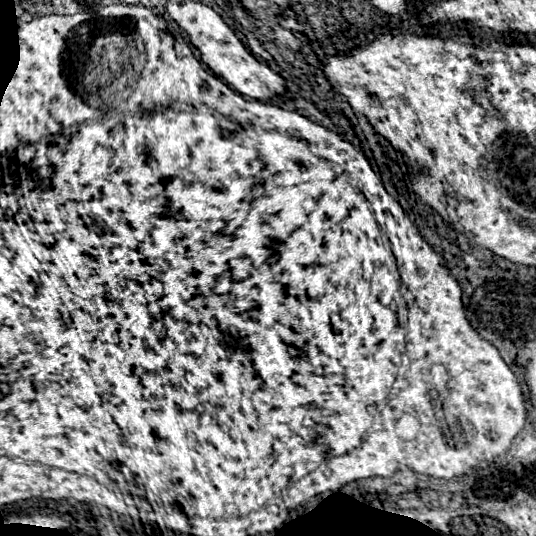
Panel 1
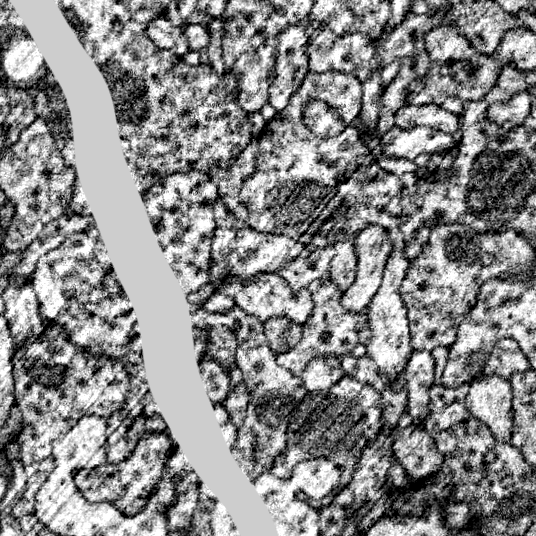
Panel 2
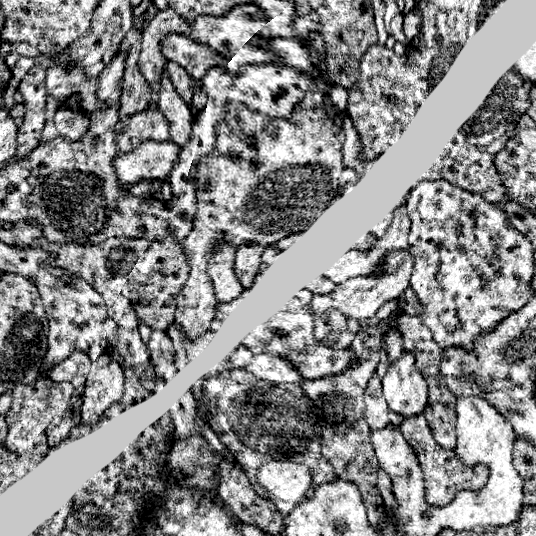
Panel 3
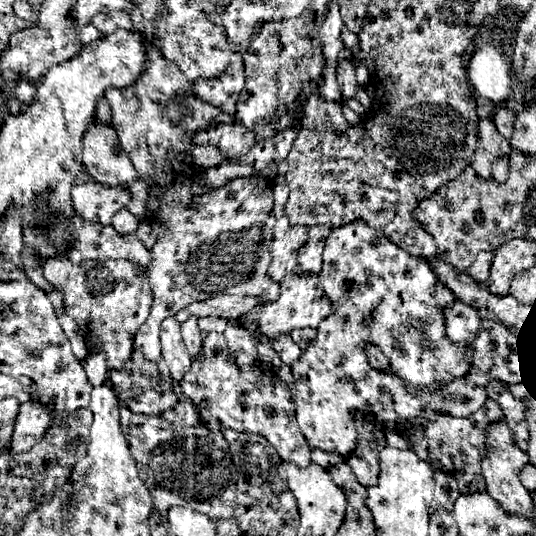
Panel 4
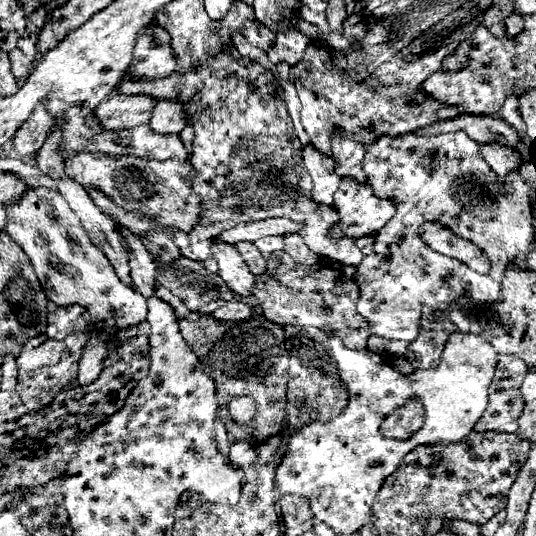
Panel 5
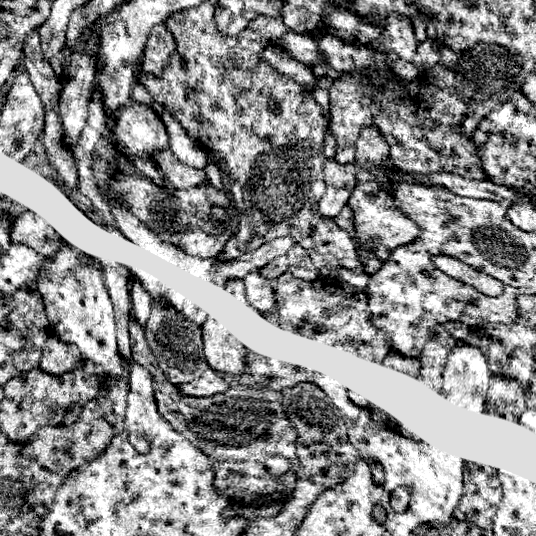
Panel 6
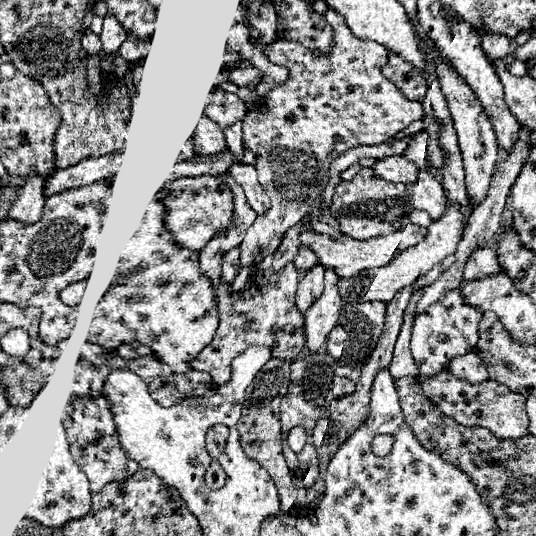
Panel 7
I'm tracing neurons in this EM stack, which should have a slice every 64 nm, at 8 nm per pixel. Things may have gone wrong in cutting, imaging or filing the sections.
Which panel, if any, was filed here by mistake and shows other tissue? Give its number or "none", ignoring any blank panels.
1

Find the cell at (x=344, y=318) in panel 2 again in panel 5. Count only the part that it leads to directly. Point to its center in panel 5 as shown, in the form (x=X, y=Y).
(x=318, y=297)

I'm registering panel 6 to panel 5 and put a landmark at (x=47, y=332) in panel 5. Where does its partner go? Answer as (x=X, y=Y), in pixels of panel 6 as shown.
(x=41, y=366)

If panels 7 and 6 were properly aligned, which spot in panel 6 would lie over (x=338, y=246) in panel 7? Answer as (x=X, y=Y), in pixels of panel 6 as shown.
(x=229, y=265)

